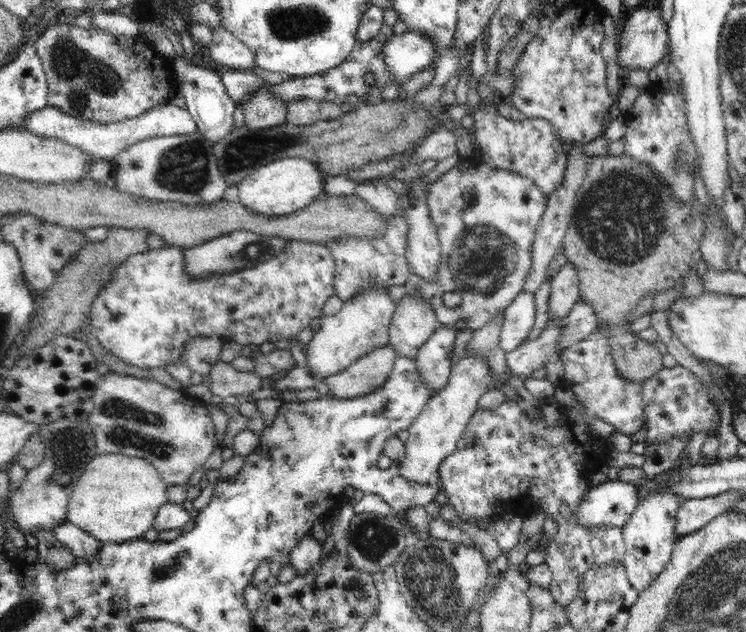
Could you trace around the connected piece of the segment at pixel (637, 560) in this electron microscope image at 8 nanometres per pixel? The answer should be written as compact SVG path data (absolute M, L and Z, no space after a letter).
M680 456L671 469L656 475L653 478L655 485L647 492L641 503L638 503L627 523L622 527L626 549L622 563L625 566L626 579L630 587L638 593L646 591L654 580L657 580L658 574L670 562L674 544L679 539L674 531L674 524L676 524L676 512L683 502L678 495L670 491L670 474L686 466L690 465L682 462L682 456Z

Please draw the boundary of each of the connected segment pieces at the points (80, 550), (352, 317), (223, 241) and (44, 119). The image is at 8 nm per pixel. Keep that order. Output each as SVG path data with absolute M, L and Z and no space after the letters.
M68 520L64 521L64 524L55 526L53 533L55 538L64 546L67 546L72 551L72 554L78 558L93 559L99 544L102 543Z
M374 287L356 294L352 300L343 304L338 314L322 317L320 330L314 333L314 337L308 342L306 353L306 368L319 378L314 388L320 396L328 395L325 382L327 378L340 374L342 370L350 367L350 364L354 364L358 358L389 343L389 327L396 308L397 304L388 294L388 287Z
M238 229L237 231L226 233L224 236L210 239L198 246L185 249L184 257L186 257L186 260L184 260L184 269L192 277L201 279L202 277L209 277L214 273L221 275L222 273L254 268L254 265L258 263L268 263L272 256L282 252L282 248L288 242L290 240L286 240L284 237L260 235L260 233L252 233L252 231L246 231L246 229Z
M181 101L168 105L153 106L149 111L132 120L112 124L95 123L91 120L76 118L62 112L59 108L46 106L28 113L21 124L21 130L66 141L66 143L82 149L84 153L88 153L92 160L104 159L108 162L112 162L113 158L119 152L122 152L122 149L148 137L178 136L198 131L192 115Z

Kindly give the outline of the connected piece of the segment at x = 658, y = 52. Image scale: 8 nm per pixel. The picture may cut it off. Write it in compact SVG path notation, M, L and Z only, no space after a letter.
M640 5L637 9L627 14L620 31L620 46L617 52L620 70L642 69L648 72L668 54L669 23L662 19L660 7Z

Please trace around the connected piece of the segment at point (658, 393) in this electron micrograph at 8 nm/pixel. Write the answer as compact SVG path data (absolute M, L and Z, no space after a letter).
M680 367L662 368L657 374L643 382L642 391L642 427L647 428L648 437L644 442L646 445L656 444L663 446L670 442L673 437L682 434L693 436L701 432L706 432L710 436L720 434L719 410L713 403L713 398L709 397L706 385L702 385L696 376L688 369Z

